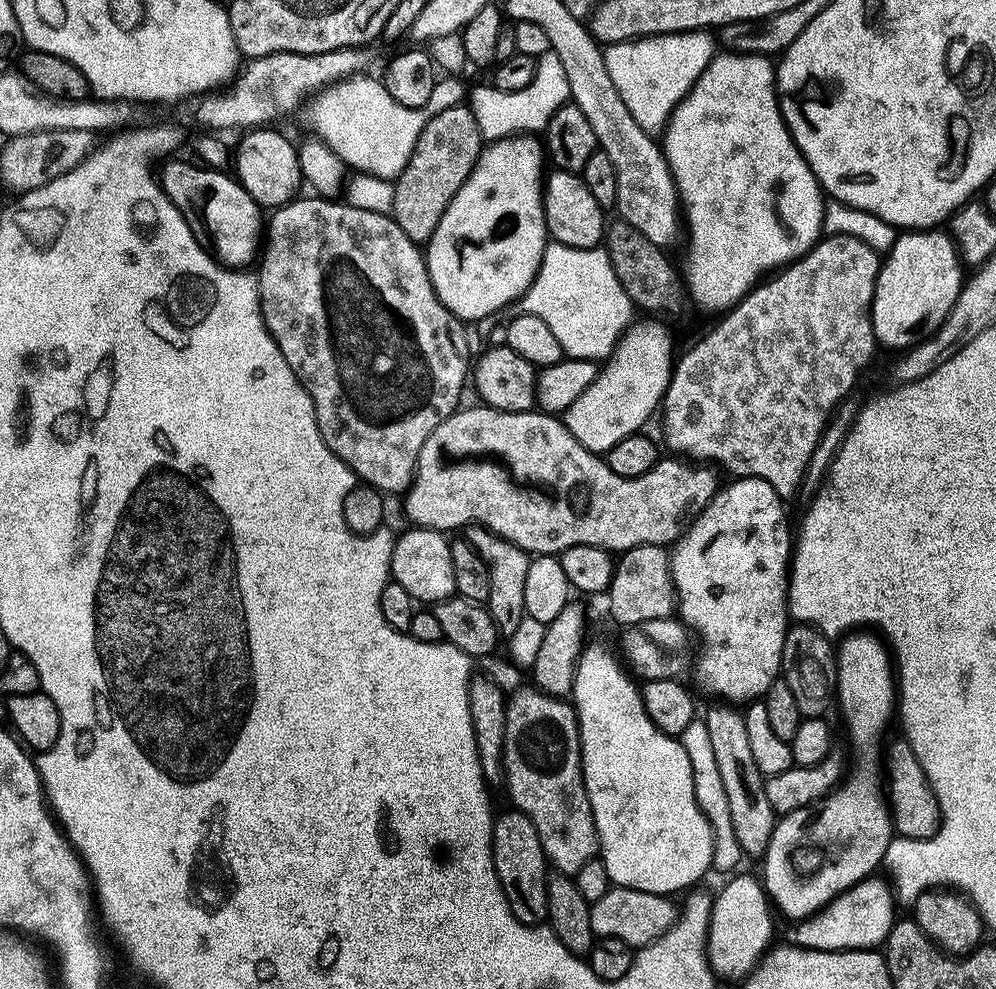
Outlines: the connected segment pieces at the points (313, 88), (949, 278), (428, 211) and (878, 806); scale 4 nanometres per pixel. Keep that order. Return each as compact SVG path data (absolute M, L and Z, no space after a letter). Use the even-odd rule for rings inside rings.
M347 48L314 56L272 55L249 61L226 91L211 93L201 101L204 124L208 127L205 129L223 132L222 130L238 128L255 130L271 125L276 122L274 120L292 113L301 103L302 106L307 99L324 89L356 75L363 75L369 70L372 80L382 82L390 60L379 48ZM371 64L372 69L368 69Z
M912 230L901 236L904 237L883 261L872 304L872 322L877 341L883 347L885 344L888 348L907 350L944 325L964 289L966 275L960 249L947 231Z
M457 106L442 110L422 130L418 146L400 179L395 181L396 193L392 196L391 215L398 226L414 243L426 246L434 238L450 202L462 190L462 186L476 169L480 155L484 153L486 142L482 130L478 130L478 118L474 118L471 107Z
M864 768L857 774L856 780L850 780L841 783L836 791L831 792L824 800L819 800L817 804L811 804L806 806L806 810L798 810L783 817L777 823L770 846L762 857L762 883L765 893L778 912L780 907L781 914L789 916L792 922L808 920L818 915L843 892L849 892L856 884L869 879L875 873L872 871L886 860L894 843L892 809L888 807L881 777L879 780L870 769Z

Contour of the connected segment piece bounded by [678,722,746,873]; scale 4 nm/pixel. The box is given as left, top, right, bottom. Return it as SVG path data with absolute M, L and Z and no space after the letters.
M703 722L691 724L678 737L683 744L686 754L690 754L690 762L694 770L694 790L698 798L698 804L706 814L706 818L712 827L714 838L714 854L712 863L715 871L735 873L743 860L746 860L746 853L738 842L738 834L734 830L734 817L730 812L730 798L726 798L726 786L722 782L722 774L718 771L718 761L714 758L714 745L710 743L710 730Z

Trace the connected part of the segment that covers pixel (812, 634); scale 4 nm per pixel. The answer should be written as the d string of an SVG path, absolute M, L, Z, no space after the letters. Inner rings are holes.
M792 626L788 629L784 647L782 679L794 692L798 710L804 718L820 718L831 706L838 692L838 648L829 637L811 626Z

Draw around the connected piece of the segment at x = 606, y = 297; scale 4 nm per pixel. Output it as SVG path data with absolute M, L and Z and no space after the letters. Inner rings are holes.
M552 242L544 251L536 280L522 301L523 311L542 318L558 338L565 357L604 362L634 323L634 305L603 247L574 250Z

